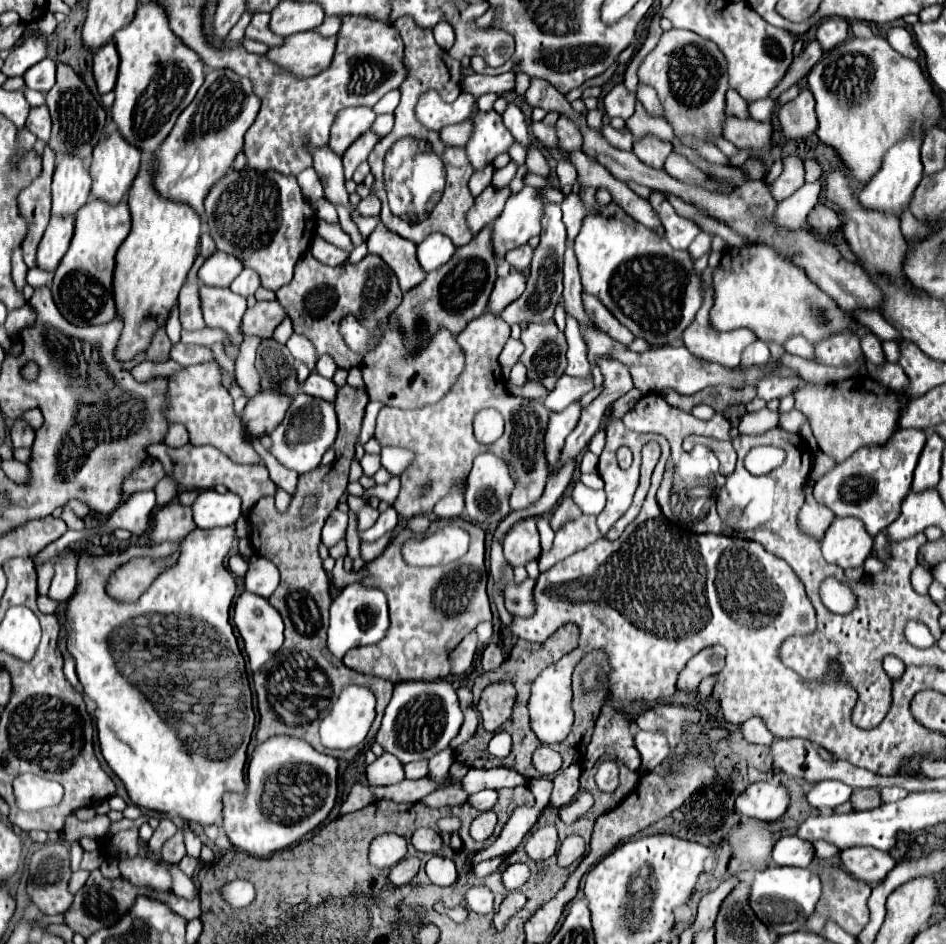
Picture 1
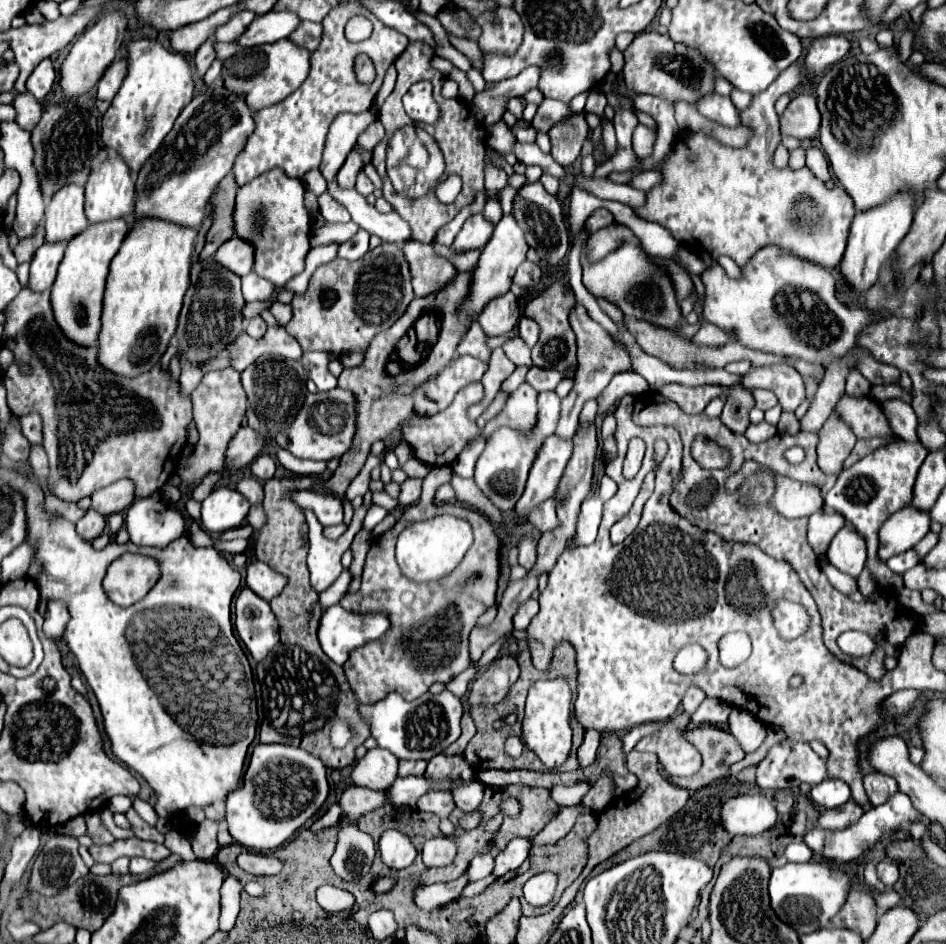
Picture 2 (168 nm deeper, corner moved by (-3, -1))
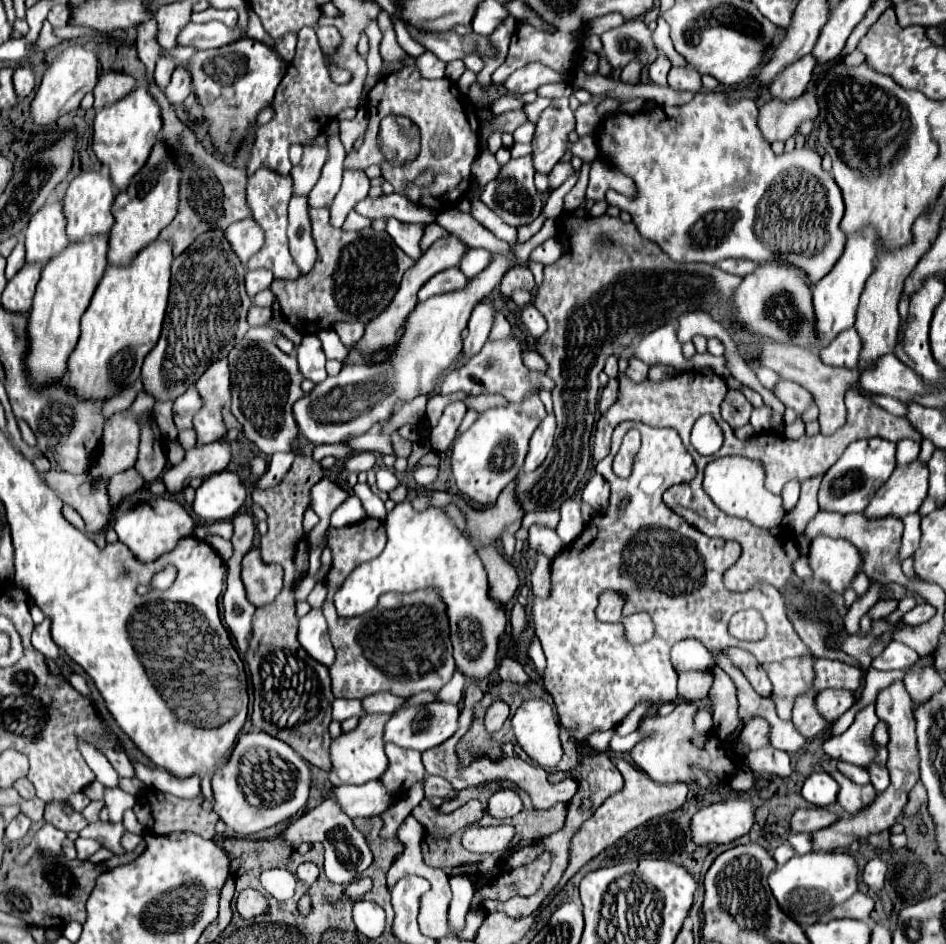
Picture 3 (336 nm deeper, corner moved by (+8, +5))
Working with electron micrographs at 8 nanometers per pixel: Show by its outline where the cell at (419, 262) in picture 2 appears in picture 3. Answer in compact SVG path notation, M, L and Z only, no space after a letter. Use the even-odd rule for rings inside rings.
M459 267L441 271L437 275L433 275L421 289L419 289L419 301L425 301L433 295L441 295L441 293L449 293L449 291L457 291L463 289L467 285L467 277L461 273Z

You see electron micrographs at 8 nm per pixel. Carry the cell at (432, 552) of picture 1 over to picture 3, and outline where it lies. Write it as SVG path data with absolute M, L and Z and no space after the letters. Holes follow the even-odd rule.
M403 501L387 515L385 523L387 547L377 559L355 567L345 579L341 589L335 593L337 613L341 617L363 615L377 605L379 595L389 591L411 593L427 587L435 589L447 605L457 671L473 683L487 679L497 669L499 637L507 627L507 609L489 599L489 583L483 561L453 521L437 507L417 513L413 507L405 507Z

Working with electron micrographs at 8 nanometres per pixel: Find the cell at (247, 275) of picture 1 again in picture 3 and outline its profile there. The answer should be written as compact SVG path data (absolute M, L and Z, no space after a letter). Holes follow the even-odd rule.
M257 269L257 271L245 273L245 287L247 287L249 297L255 297L259 291L269 289L271 283L273 283L273 273L269 273L267 269Z

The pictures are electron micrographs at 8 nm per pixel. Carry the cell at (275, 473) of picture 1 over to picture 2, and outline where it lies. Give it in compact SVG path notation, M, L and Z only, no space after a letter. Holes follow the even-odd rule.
M362 504L355 510L350 527L344 533L344 539L330 541L322 535L322 525L318 523L316 515L312 515L312 509L304 509L306 523L310 527L310 551L308 551L308 569L310 569L310 581L316 591L328 589L334 579L342 573L340 557L350 547L352 539L361 530L363 519L367 513L367 507Z

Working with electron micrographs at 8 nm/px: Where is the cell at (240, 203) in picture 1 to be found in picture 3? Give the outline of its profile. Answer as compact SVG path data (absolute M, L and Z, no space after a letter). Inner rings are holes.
M259 169L249 177L247 185L247 203L253 211L253 219L265 231L265 245L249 259L247 269L269 269L275 279L297 279L301 275L297 263L293 261L287 249L287 205L291 199L291 177L281 177L277 173L269 173L267 169Z

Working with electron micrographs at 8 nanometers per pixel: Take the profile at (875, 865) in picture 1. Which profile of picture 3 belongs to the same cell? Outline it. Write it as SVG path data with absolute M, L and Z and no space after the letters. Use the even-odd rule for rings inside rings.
M871 859L871 861L865 865L865 869L863 869L863 873L861 873L861 879L863 879L873 891L879 891L879 889L883 889L883 885L885 885L885 873L887 873L887 863L881 861L881 859Z

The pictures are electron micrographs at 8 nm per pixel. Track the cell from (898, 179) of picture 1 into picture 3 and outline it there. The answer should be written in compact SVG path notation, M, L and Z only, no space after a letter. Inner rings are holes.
M865 229L863 237L861 233L847 237L847 249L837 261L837 265L831 269L829 275L825 275L817 285L813 285L813 311L815 311L815 331L817 331L817 345L819 349L827 347L841 331L853 327L855 313L859 305L859 295L865 287L865 281L873 273L873 261L877 257L877 233L873 229Z

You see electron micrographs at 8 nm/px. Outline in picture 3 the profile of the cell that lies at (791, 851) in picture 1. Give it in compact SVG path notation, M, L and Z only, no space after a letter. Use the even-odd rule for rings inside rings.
M783 843L781 847L777 847L777 849L775 849L775 855L773 855L773 857L775 857L775 861L781 865L781 863L787 863L793 855L795 855L793 847L791 847L789 843Z

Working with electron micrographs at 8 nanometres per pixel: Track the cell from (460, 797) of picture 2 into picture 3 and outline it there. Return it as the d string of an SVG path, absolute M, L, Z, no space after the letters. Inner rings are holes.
M425 777L423 791L425 797L457 797L457 791L453 791L451 785L441 777Z

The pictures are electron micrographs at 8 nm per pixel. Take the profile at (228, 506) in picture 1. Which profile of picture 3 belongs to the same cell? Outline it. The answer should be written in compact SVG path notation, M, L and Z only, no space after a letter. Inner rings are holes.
M221 471L207 477L197 489L193 511L205 523L223 521L239 511L245 497L247 491L239 475L233 471Z

